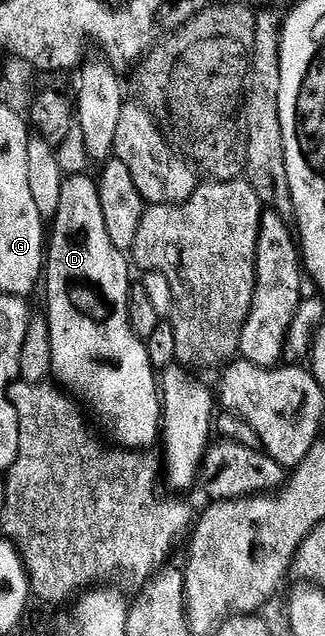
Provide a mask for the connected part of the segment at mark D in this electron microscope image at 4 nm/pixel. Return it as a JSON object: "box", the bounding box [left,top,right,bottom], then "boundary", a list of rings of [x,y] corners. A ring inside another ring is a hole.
{"box":[43,172,163,451],"boundary":[[[84,172],[75,173],[66,176],[63,183],[63,192],[59,194],[59,211],[51,218],[51,232],[47,237],[47,264],[43,270],[43,290],[45,297],[49,300],[49,313],[47,320],[49,330],[51,331],[51,363],[53,364],[52,376],[56,384],[62,390],[68,391],[90,414],[101,420],[101,425],[107,432],[113,436],[112,444],[123,449],[136,449],[138,451],[148,450],[149,445],[158,444],[159,438],[163,433],[163,410],[161,407],[161,390],[159,388],[159,377],[155,372],[151,359],[147,355],[147,347],[144,340],[135,335],[135,331],[129,322],[129,291],[131,280],[129,281],[129,269],[131,270],[131,261],[126,254],[120,253],[111,243],[107,235],[107,223],[103,223],[103,203],[99,203],[99,191],[97,190],[96,180]]]}

